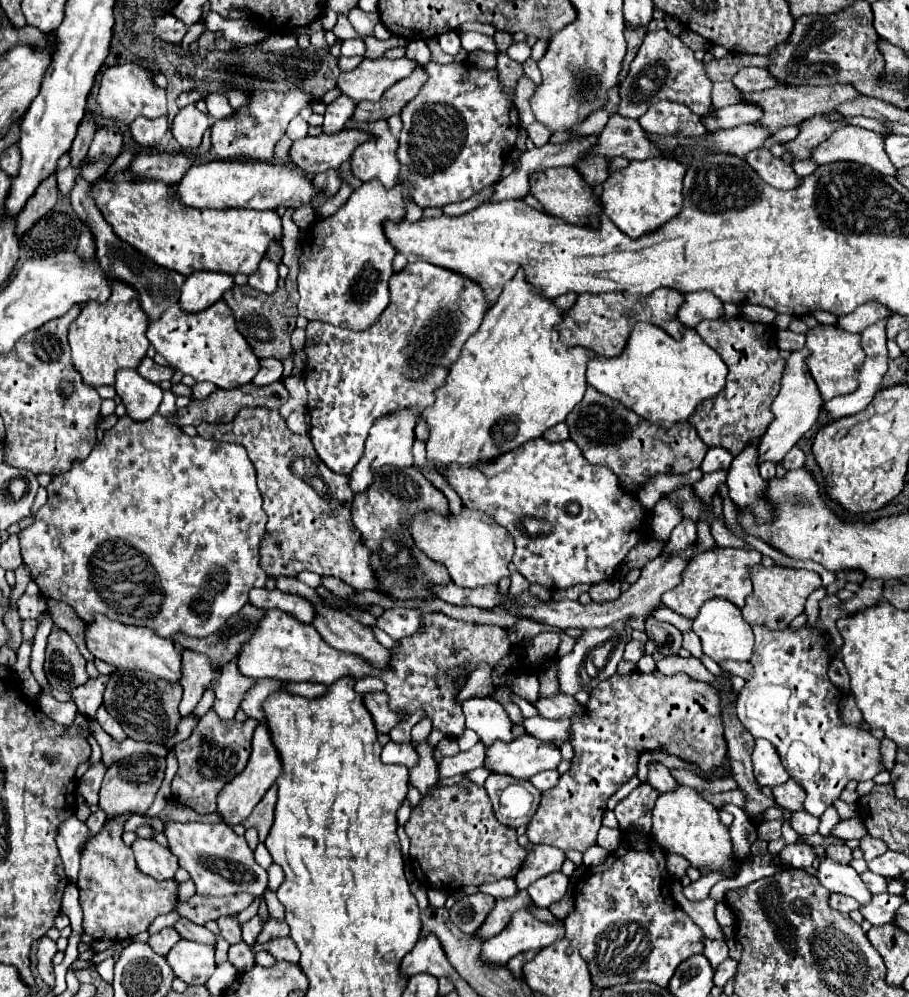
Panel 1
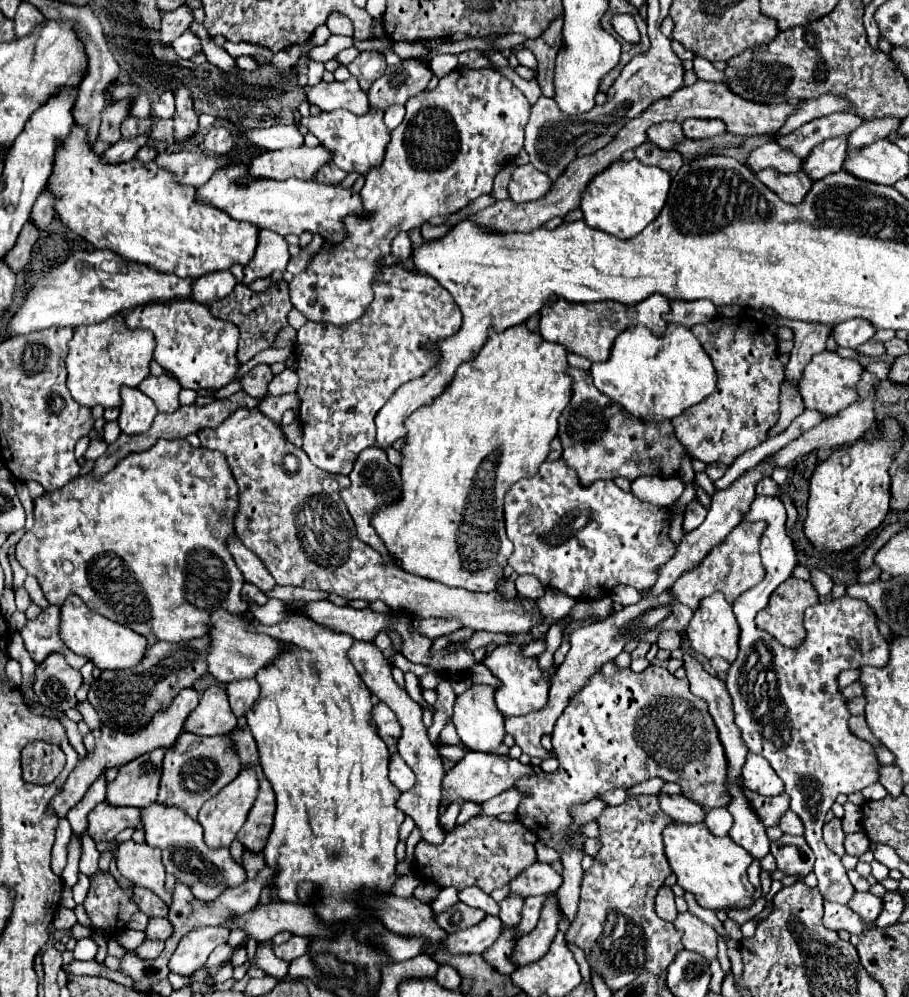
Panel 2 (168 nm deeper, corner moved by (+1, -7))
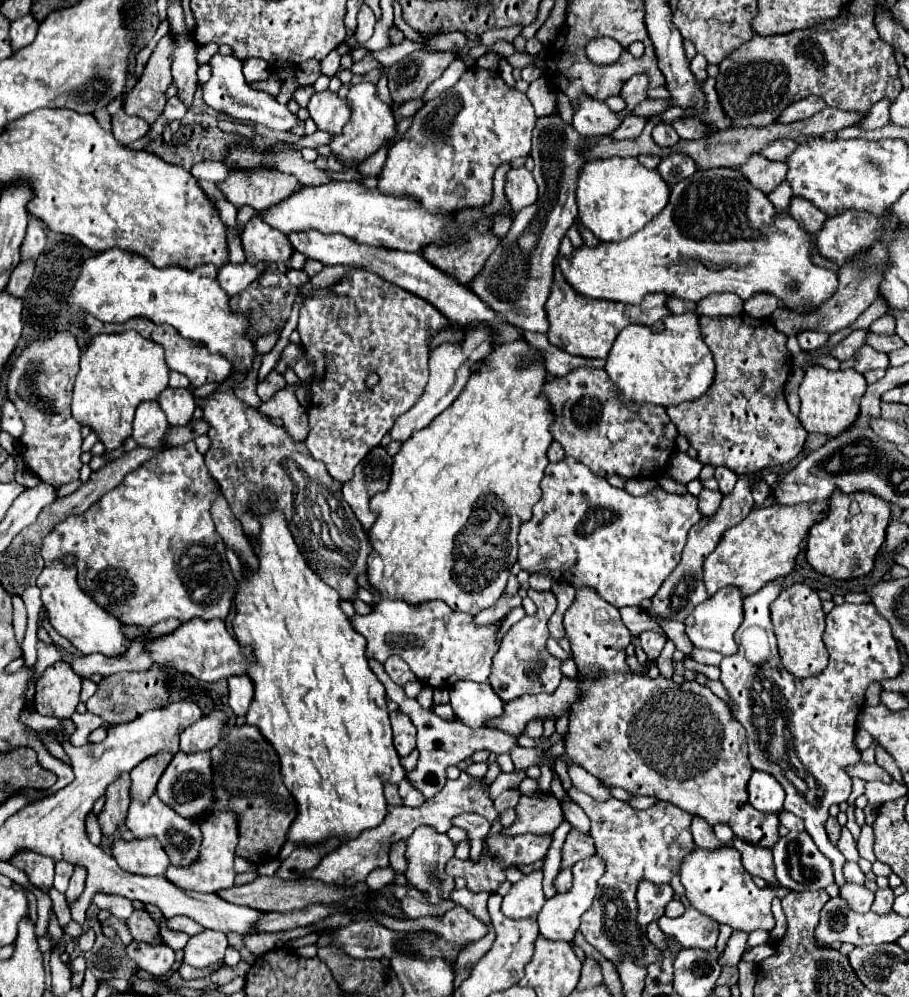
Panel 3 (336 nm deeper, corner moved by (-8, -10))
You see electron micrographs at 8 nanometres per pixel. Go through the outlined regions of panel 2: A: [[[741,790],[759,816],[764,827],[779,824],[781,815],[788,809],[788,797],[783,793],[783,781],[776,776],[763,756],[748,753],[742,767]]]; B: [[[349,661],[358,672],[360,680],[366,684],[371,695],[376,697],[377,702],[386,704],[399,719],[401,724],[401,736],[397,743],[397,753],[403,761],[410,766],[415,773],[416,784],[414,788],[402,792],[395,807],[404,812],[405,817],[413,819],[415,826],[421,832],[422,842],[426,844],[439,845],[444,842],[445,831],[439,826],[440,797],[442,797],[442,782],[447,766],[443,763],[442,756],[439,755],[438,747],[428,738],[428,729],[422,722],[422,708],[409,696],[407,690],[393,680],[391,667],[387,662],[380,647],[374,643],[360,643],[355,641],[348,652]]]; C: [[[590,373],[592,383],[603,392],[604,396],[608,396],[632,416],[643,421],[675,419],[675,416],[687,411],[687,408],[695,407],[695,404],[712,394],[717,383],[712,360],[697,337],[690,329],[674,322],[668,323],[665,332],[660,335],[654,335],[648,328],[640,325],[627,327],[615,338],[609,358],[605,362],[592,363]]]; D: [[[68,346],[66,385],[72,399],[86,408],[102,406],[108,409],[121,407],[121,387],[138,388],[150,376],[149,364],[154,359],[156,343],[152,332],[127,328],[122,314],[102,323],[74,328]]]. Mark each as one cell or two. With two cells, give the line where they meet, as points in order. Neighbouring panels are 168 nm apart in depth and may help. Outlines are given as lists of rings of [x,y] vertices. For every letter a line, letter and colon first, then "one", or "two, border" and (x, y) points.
A: two, border (741, 784), (761, 795), (769, 796), (782, 793)
B: one
C: one
D: one

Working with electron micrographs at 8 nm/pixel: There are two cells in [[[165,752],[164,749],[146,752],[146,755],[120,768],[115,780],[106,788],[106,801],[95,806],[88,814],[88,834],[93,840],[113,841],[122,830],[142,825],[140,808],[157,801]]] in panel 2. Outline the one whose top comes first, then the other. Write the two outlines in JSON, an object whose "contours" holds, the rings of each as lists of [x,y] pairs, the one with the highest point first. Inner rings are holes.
{"contours":[[[[156,749],[124,764],[106,788],[108,804],[137,809],[154,804],[159,792],[165,752],[164,749]]],[[[104,801],[88,814],[88,834],[95,841],[113,841],[122,830],[141,825],[137,807],[115,806]]]]}

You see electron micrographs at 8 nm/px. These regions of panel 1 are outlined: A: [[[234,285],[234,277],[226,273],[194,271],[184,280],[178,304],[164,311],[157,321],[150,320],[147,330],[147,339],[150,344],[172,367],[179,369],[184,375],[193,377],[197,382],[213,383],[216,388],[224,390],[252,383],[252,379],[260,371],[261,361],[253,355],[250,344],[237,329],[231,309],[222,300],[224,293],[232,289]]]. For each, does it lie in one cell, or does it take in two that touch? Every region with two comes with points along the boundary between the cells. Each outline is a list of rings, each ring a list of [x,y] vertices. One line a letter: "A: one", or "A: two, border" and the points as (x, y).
A: two, border (221, 298), (200, 312), (185, 312), (178, 306), (178, 303)

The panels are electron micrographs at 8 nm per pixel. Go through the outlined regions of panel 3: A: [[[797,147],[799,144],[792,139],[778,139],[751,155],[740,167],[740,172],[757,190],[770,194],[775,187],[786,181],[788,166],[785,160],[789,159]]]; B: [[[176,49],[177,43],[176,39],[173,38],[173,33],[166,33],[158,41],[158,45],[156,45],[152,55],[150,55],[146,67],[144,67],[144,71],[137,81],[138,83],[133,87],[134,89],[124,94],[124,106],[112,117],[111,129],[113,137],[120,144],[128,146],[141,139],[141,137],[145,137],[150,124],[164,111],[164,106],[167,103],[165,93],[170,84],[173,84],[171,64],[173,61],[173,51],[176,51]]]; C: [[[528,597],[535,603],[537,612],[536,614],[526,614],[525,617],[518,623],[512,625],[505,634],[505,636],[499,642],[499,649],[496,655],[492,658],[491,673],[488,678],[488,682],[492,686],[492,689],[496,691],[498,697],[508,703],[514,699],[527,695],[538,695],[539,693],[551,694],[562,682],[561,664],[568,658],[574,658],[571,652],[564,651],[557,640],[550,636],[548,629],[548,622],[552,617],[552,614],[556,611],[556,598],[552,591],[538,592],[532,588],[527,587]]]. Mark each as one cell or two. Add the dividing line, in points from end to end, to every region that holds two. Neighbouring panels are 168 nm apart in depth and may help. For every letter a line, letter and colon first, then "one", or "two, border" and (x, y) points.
A: two, border (758, 153), (767, 158), (784, 162)
B: two, border (122, 110), (128, 114), (141, 117), (149, 124)
C: two, border (551, 636), (545, 643), (546, 649), (562, 661)

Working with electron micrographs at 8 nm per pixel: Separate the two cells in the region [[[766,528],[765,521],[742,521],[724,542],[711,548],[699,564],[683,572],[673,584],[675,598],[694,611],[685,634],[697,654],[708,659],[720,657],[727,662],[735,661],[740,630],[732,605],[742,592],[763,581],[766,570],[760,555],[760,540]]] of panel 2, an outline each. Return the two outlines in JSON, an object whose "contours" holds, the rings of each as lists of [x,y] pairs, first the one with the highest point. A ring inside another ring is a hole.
{"contours":[[[[765,521],[739,523],[724,542],[711,548],[699,564],[679,576],[672,587],[675,598],[680,600],[684,607],[694,611],[699,607],[703,597],[720,592],[725,595],[727,602],[733,605],[742,592],[763,581],[766,570],[760,555],[760,540],[766,528]]],[[[720,592],[703,597],[685,629],[686,639],[689,639],[691,648],[697,654],[708,659],[720,657],[727,660],[727,662],[735,661],[738,654],[739,633],[739,625],[735,613],[733,613],[732,604],[729,604],[725,595]]]]}

